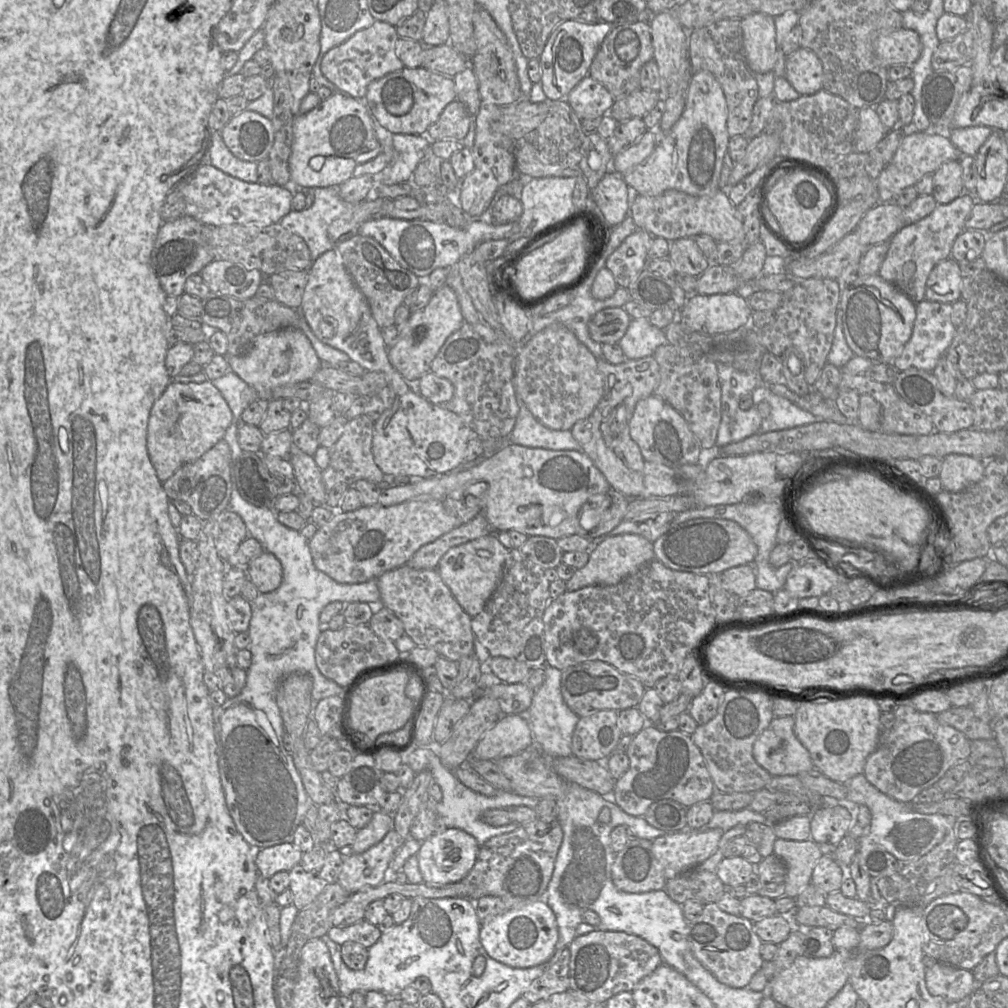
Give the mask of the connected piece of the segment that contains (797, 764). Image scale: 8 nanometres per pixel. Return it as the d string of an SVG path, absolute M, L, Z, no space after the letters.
M793 716L774 717L753 745L753 758L772 776L790 775L814 768L808 750L794 733Z

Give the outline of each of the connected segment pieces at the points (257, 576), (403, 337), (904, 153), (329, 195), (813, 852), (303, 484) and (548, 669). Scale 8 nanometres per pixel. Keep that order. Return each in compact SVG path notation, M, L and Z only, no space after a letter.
M266 551L247 565L246 573L260 593L276 590L283 579L281 562L274 554Z
M444 285L434 292L427 305L410 317L398 327L398 340L388 348L388 359L392 366L410 384L415 384L425 373L430 371L430 366L446 339L457 331L464 323L460 305L456 294Z
M906 130L892 160L882 170L876 180L880 202L893 202L898 194L909 186L914 186L926 174L935 173L938 168L948 162L960 161L963 154L953 145L947 134Z
M338 187L307 188L312 191L314 202L302 211L291 210L279 223L288 231L300 236L307 244L311 259L315 261L324 252L335 248L327 234L333 220L356 204L340 198Z
M777 838L773 853L780 857L787 866L785 895L796 898L811 883L811 877L822 853L811 838L805 841Z
M294 444L288 458L298 483L298 491L310 497L316 505L326 505L327 490L322 480L322 470L315 463L314 457L302 452Z
M546 664L544 665L545 680L534 692L532 703L526 712L530 724L534 746L548 757L567 757L572 755L572 736L580 719L564 702L561 693L562 671Z

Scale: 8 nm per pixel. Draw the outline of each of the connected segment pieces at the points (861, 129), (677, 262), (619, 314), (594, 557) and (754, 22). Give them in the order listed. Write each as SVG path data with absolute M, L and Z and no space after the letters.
M874 107L858 111L858 125L854 137L854 151L866 153L872 150L889 132L881 122Z
M680 238L671 241L669 258L677 273L696 277L699 277L711 265L694 238Z
M623 307L604 308L590 320L590 336L600 344L618 343L626 333L631 319Z
M621 534L607 538L591 554L588 563L578 569L566 582L567 591L576 591L588 586L615 585L642 566L654 560L653 543L636 534Z
M753 13L741 20L744 54L750 70L767 73L774 70L778 45L774 17L765 13Z

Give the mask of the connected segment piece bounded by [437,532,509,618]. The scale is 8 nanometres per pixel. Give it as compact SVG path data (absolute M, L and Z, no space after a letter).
M496 532L449 549L438 563L437 571L452 595L472 618L477 616L491 598L502 579L509 550L496 537Z

